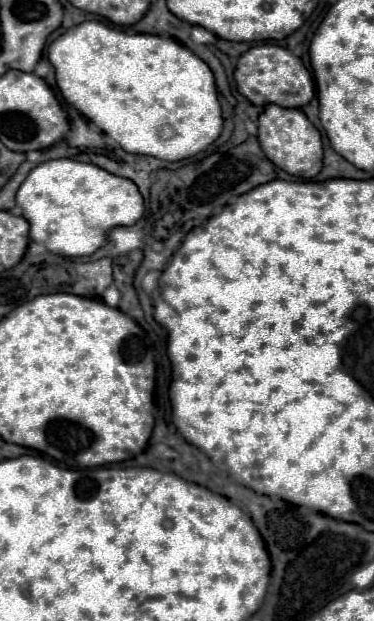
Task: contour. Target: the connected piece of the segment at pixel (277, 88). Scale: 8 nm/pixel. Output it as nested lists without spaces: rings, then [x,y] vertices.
[[[259,44],[241,54],[235,68],[237,90],[255,106],[277,104],[281,108],[303,108],[316,95],[315,84],[303,62],[277,44]]]

